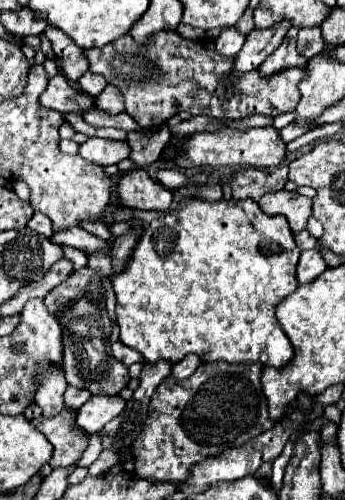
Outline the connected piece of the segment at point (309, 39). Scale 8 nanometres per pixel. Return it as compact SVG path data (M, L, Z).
M307 27L301 29L297 35L297 49L305 59L311 59L313 53L319 53L325 49L323 37L321 37L321 29L319 27Z

